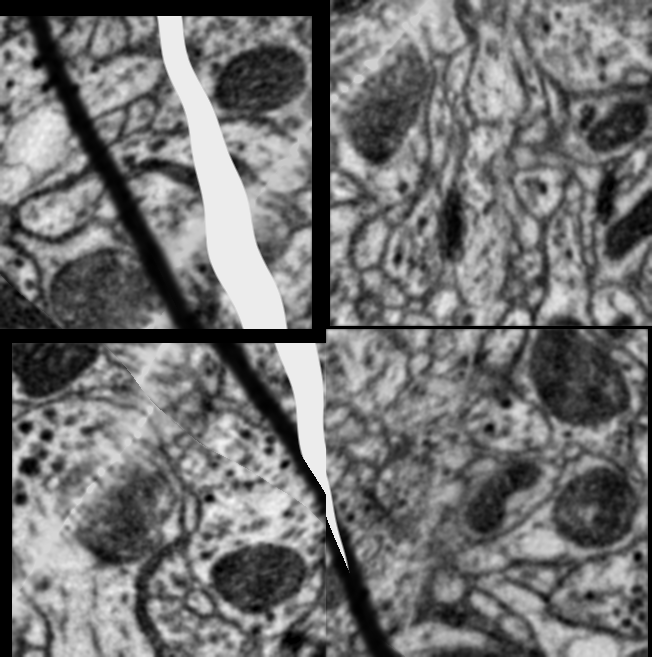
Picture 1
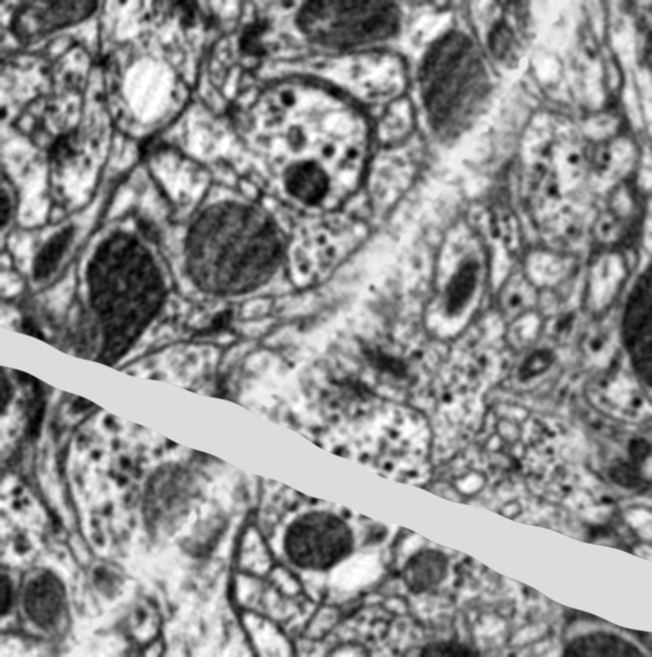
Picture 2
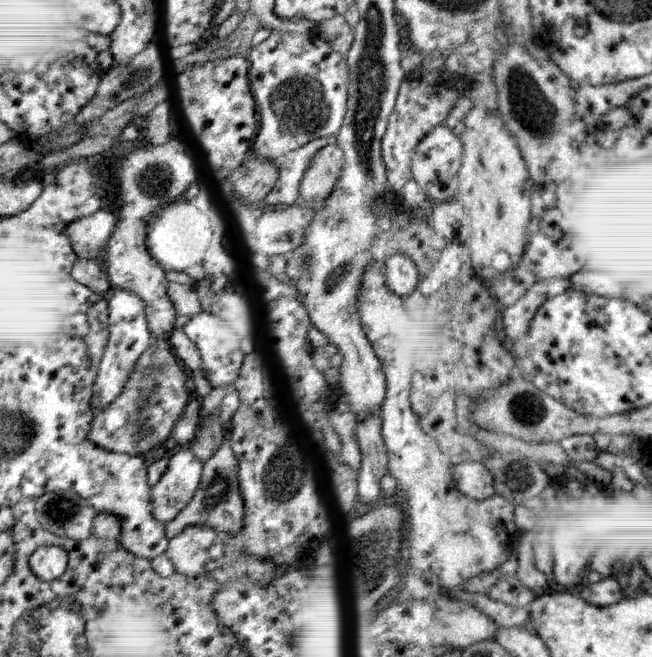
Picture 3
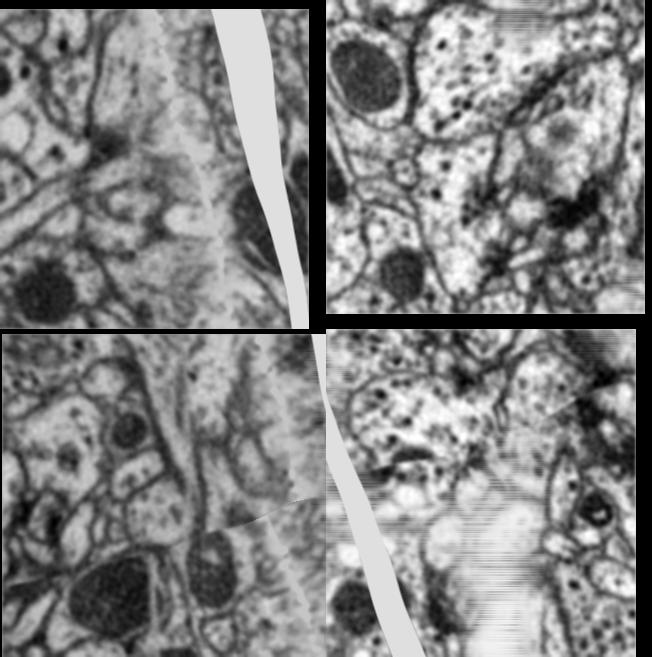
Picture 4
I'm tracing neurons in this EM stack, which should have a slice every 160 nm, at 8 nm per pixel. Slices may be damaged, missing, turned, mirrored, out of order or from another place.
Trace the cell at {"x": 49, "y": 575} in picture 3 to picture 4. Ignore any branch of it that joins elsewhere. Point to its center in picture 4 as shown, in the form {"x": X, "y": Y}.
{"x": 610, "y": 576}

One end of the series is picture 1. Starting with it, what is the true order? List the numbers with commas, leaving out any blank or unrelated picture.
1, 2, 4, 3

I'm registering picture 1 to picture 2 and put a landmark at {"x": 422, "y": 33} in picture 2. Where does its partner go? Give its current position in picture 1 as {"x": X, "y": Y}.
{"x": 336, "y": 56}

